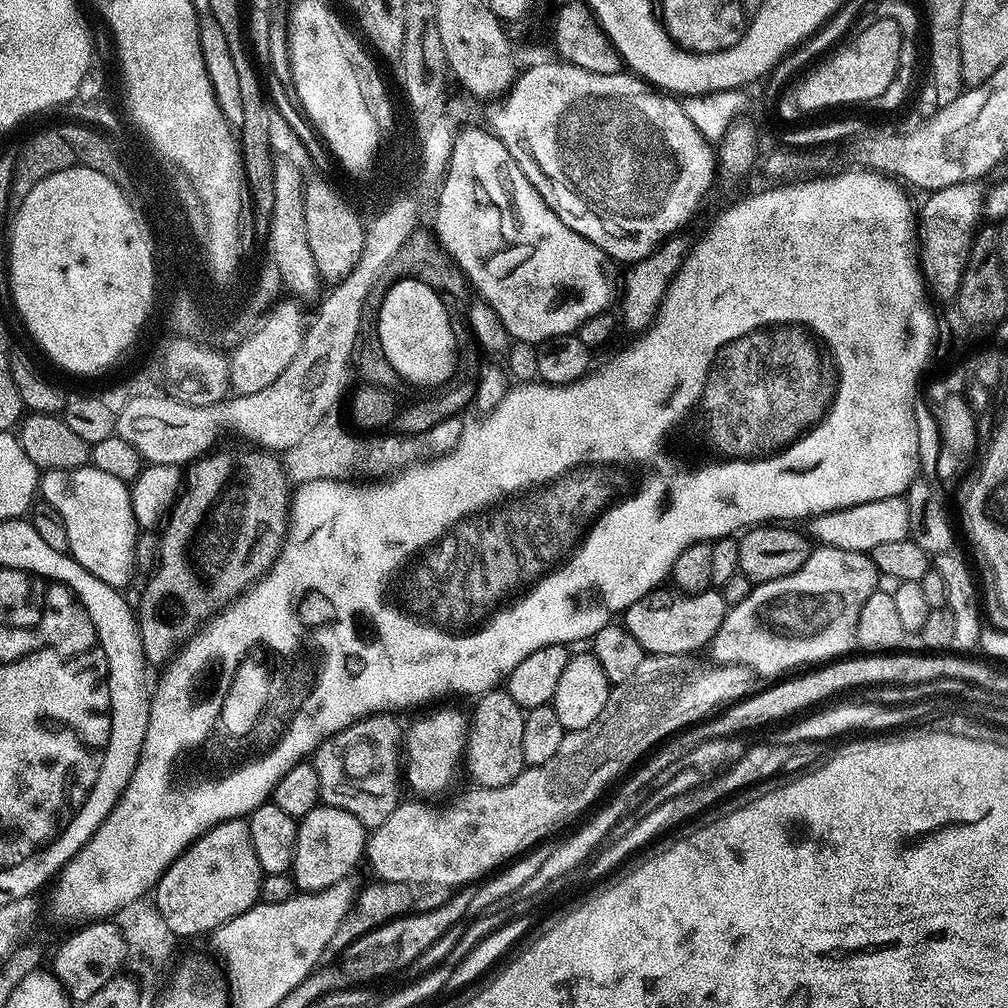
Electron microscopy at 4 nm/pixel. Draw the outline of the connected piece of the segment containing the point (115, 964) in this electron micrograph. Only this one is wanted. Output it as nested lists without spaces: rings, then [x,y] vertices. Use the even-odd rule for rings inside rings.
[[[88,922],[80,928],[56,952],[51,971],[60,979],[73,1001],[79,1002],[98,994],[106,982],[121,971],[129,959],[127,943],[115,922]]]

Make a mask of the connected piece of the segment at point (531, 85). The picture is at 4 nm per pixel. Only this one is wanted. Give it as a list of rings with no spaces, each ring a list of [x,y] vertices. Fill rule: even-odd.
[[[567,62],[534,64],[525,69],[525,72],[523,69],[517,75],[516,83],[512,85],[503,99],[504,105],[493,114],[492,124],[490,123],[491,131],[495,132],[496,137],[504,143],[506,150],[510,150],[510,154],[518,162],[518,166],[529,174],[536,174],[536,171],[540,171],[552,183],[552,188],[556,191],[557,201],[555,200],[555,203],[569,217],[577,216],[580,220],[589,220],[589,224],[583,225],[582,228],[584,236],[595,242],[613,261],[638,261],[660,247],[669,236],[677,235],[681,231],[680,227],[699,210],[704,195],[711,190],[712,183],[716,180],[716,174],[718,175],[717,149],[700,133],[698,126],[694,126],[694,122],[690,122],[683,103],[675,95],[657,90],[647,80],[624,70],[612,74],[598,74]]]

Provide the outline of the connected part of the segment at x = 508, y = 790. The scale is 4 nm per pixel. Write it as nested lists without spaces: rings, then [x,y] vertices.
[[[696,654],[645,655],[642,666],[638,666],[638,670],[634,670],[626,682],[611,685],[602,714],[598,714],[590,726],[573,732],[565,731],[562,746],[558,746],[558,754],[554,754],[550,762],[542,762],[542,766],[525,767],[511,784],[497,788],[469,787],[469,792],[464,792],[449,802],[445,812],[439,812],[428,804],[397,804],[390,818],[386,818],[382,826],[371,829],[368,837],[366,858],[372,862],[372,868],[377,872],[375,875],[398,885],[421,886],[420,884],[428,883],[468,886],[535,848],[548,838],[552,828],[574,819],[579,812],[586,811],[599,798],[600,791],[623,768],[631,769],[641,757],[651,753],[673,734],[701,723],[717,710],[745,699],[753,691],[754,673],[745,664],[703,664],[700,658]]]

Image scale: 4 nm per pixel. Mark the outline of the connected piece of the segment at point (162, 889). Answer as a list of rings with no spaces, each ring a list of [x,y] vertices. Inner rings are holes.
[[[237,818],[234,820],[227,820],[221,824],[214,825],[210,831],[201,834],[179,858],[160,875],[160,881],[156,883],[154,889],[154,903],[157,910],[161,912],[162,918],[166,920],[166,926],[170,928],[176,938],[182,938],[182,936],[200,936],[203,932],[215,933],[223,924],[229,924],[235,916],[242,914],[246,910],[250,910],[258,903],[260,900],[261,879],[262,873],[260,870],[260,863],[258,862],[258,854],[254,854],[254,846],[250,842],[250,830],[248,829],[247,819]]]

